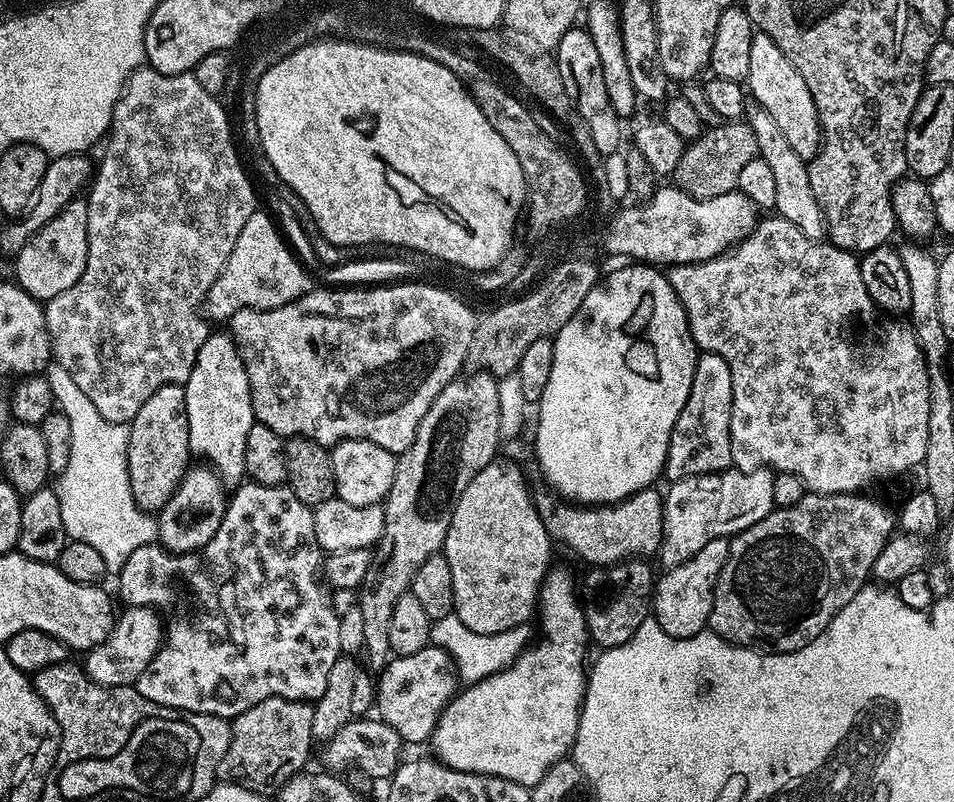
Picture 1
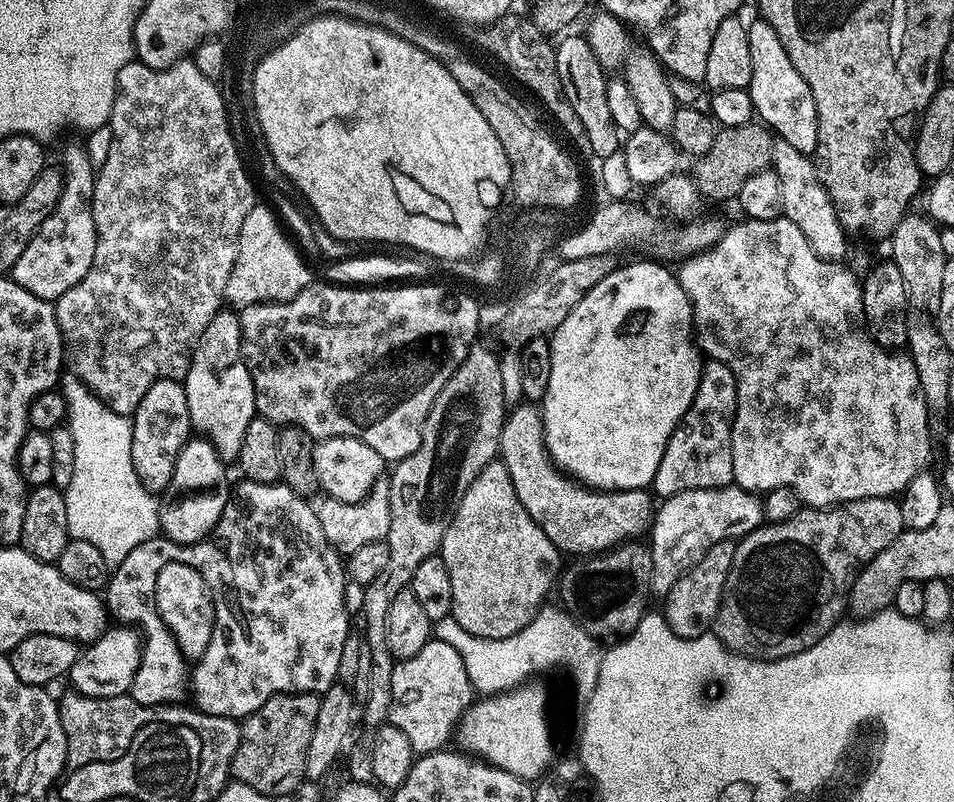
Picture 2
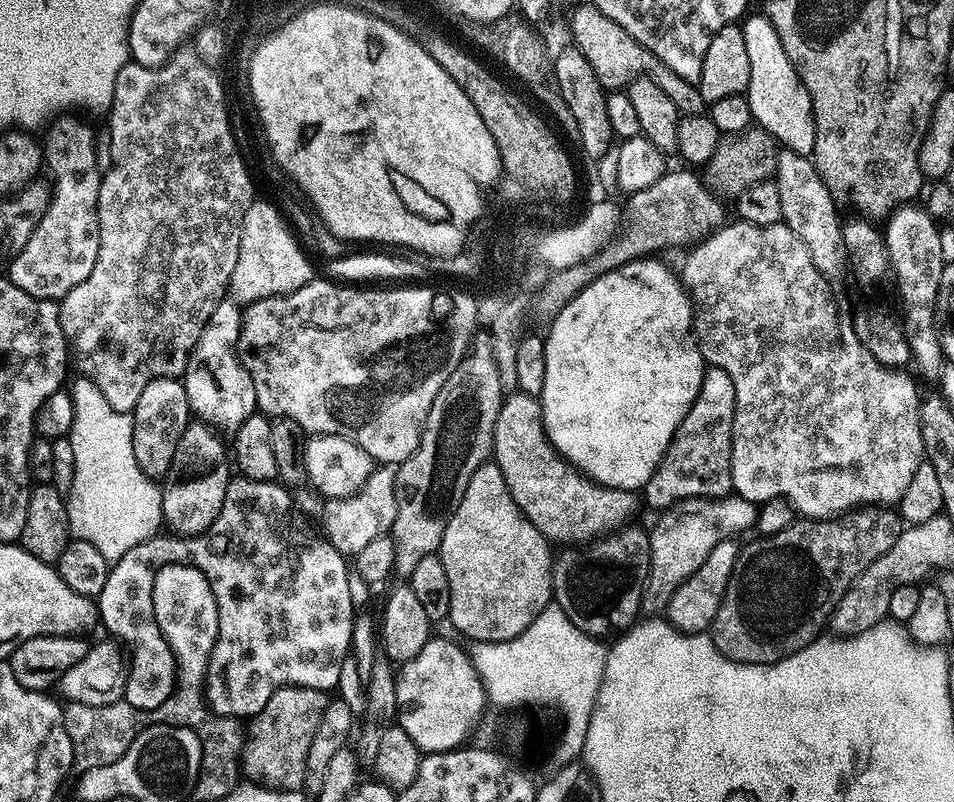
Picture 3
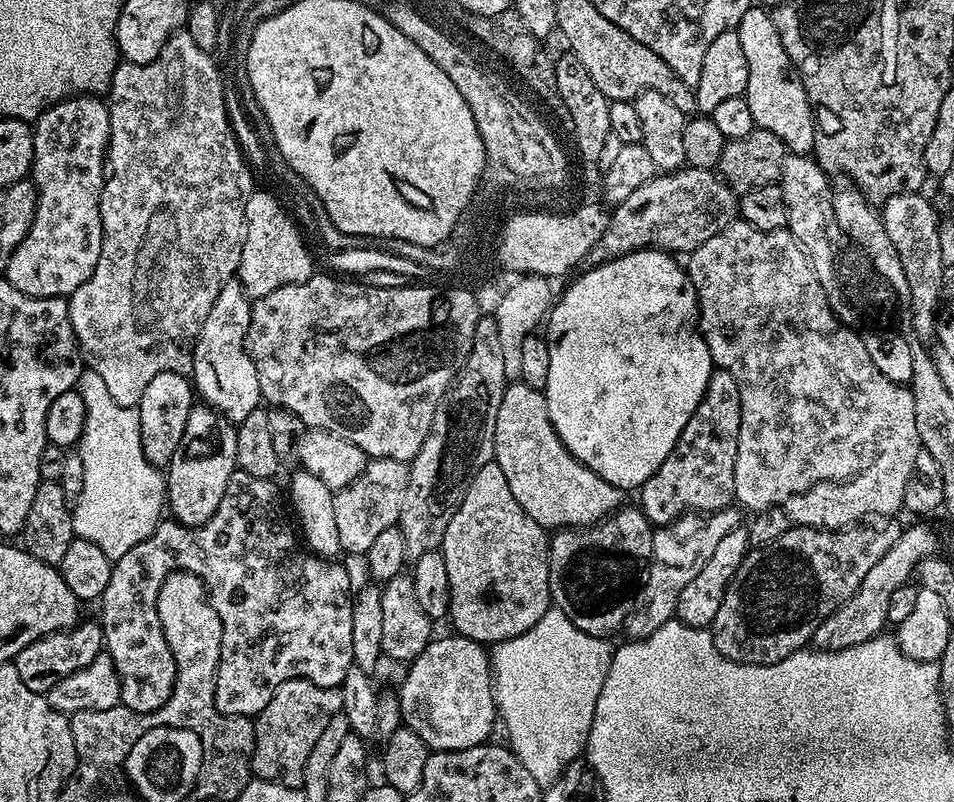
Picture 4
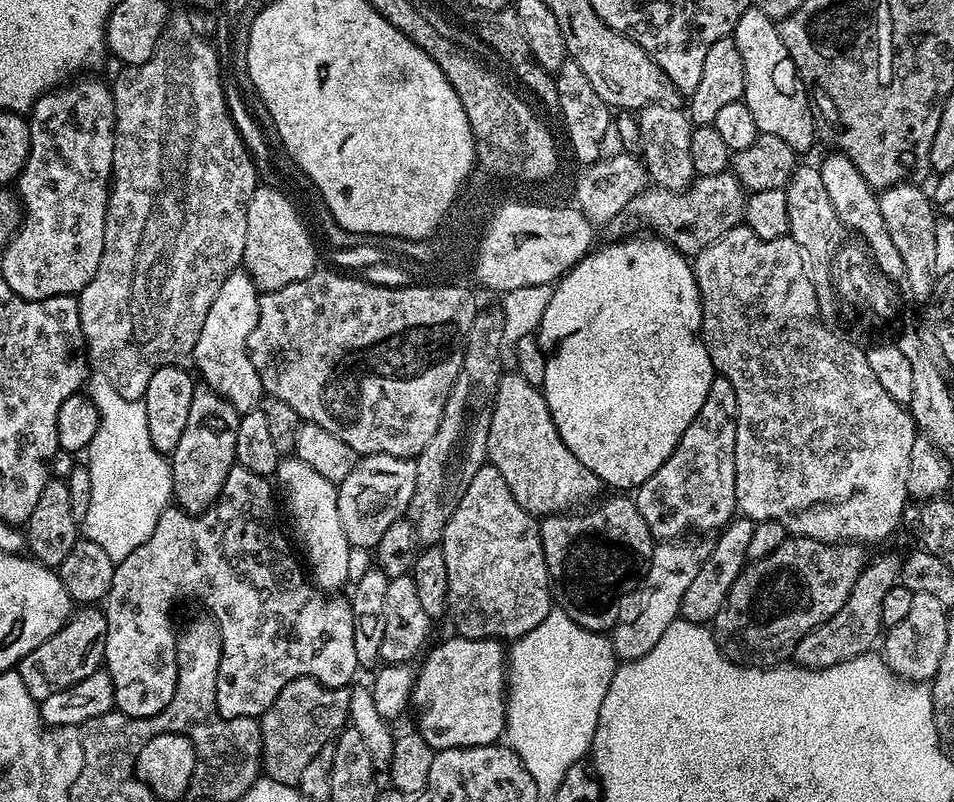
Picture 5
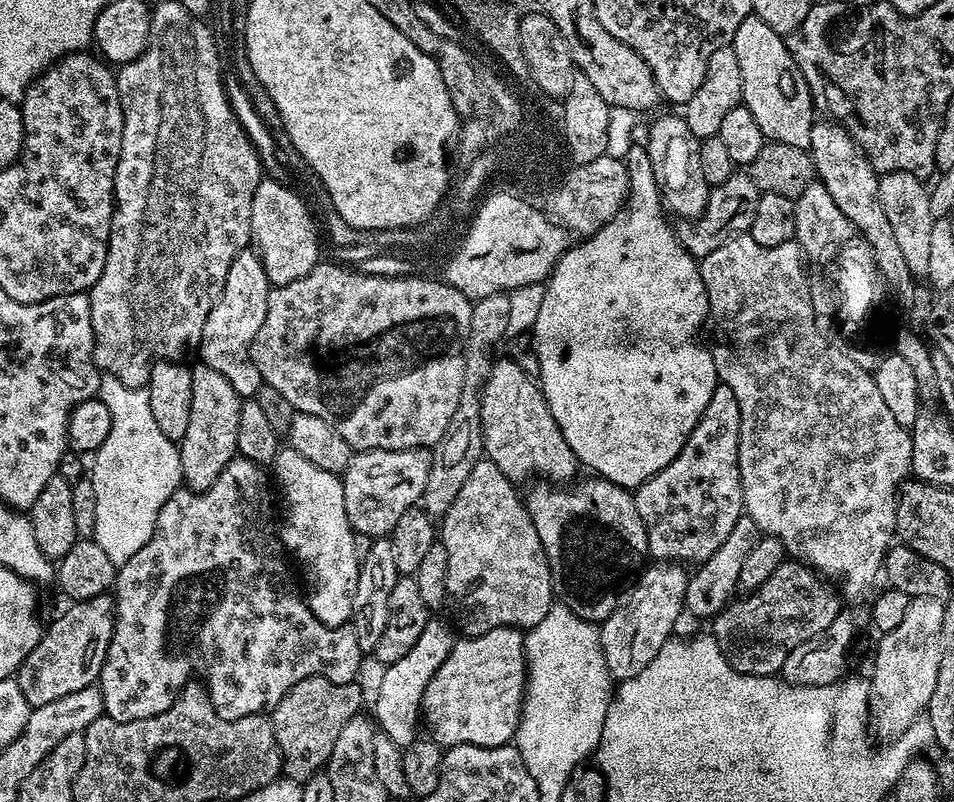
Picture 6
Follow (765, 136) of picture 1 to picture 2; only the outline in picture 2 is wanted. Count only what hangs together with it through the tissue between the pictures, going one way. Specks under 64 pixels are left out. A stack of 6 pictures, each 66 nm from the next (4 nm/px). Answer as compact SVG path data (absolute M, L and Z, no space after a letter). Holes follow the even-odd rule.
M776 138L772 142L771 168L776 171L778 182L781 183L783 219L794 222L794 226L802 230L806 242L810 242L812 249L823 260L843 261L843 256L848 252L849 241L846 239L843 226L838 222L838 214L830 202L830 194L826 194L818 178L813 157L794 150L790 142Z

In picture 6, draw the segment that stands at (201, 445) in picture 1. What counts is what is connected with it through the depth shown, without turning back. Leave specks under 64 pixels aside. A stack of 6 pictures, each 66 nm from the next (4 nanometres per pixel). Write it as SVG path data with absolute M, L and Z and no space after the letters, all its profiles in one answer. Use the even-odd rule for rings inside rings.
M252 250L240 252L230 266L230 274L226 274L226 286L214 310L210 310L210 318L206 318L206 326L202 330L199 359L210 366L210 370L218 370L218 374L222 374L222 378L226 378L226 382L230 382L230 386L234 386L234 390L242 398L255 397L262 385L258 366L254 366L250 349L262 326L262 318L266 318L269 291L266 270L259 255Z

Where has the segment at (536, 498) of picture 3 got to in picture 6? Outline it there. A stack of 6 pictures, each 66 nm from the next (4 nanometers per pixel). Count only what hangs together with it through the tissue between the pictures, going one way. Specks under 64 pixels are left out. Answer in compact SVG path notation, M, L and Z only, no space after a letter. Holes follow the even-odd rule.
M511 358L497 359L493 363L488 380L480 392L480 421L484 431L484 456L492 460L508 480L521 482L539 478L544 482L568 482L577 475L576 455L574 450L570 450L558 422L554 422L554 414L550 414L543 390L533 377L522 374L522 366L518 366Z

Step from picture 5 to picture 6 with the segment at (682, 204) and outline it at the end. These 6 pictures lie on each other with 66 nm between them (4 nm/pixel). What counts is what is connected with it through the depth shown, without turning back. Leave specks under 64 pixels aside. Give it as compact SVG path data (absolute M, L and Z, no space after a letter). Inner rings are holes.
M732 171L730 178L726 178L726 182L715 185L709 191L702 215L681 219L680 225L678 223L675 225L674 231L680 240L680 245L692 256L702 258L710 254L710 250L722 246L729 237L747 234L754 222L754 209L758 207L760 194L760 187L754 183L747 171Z

